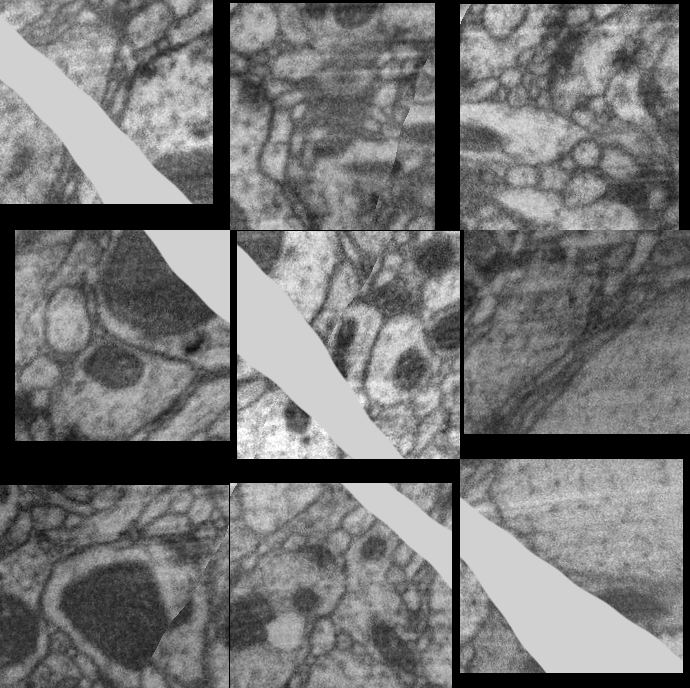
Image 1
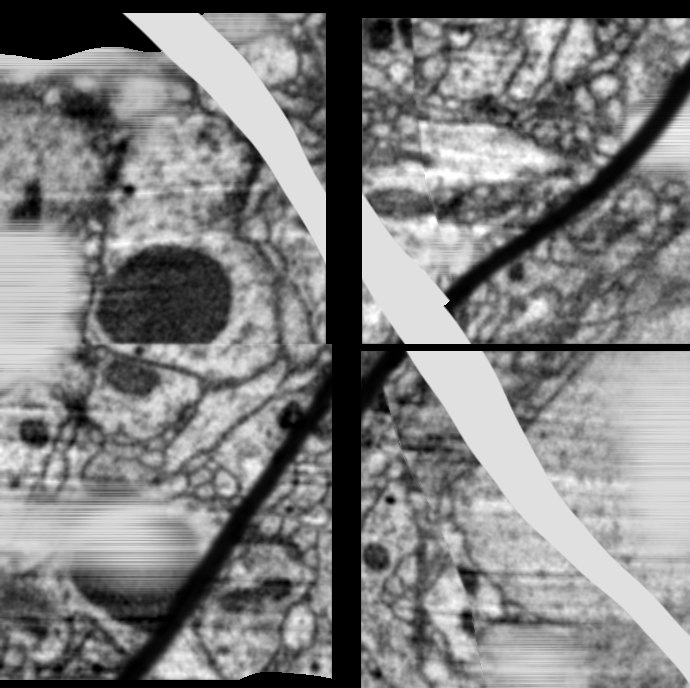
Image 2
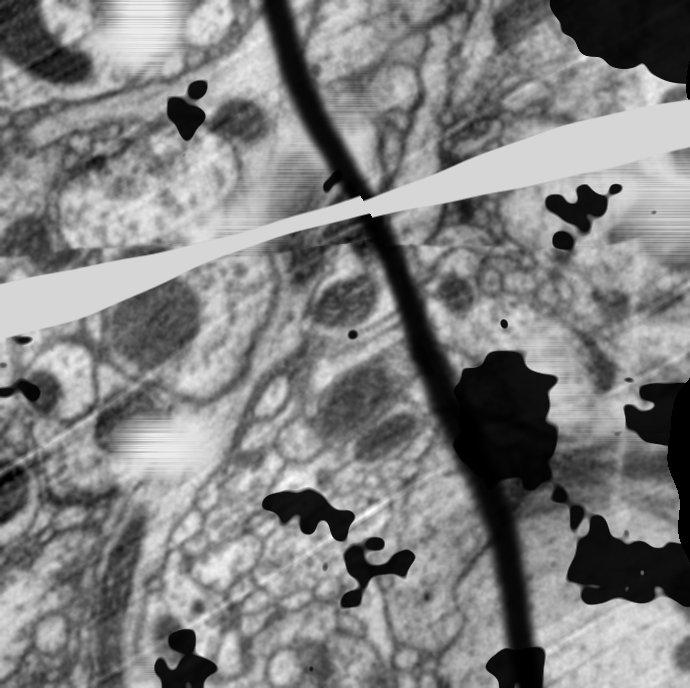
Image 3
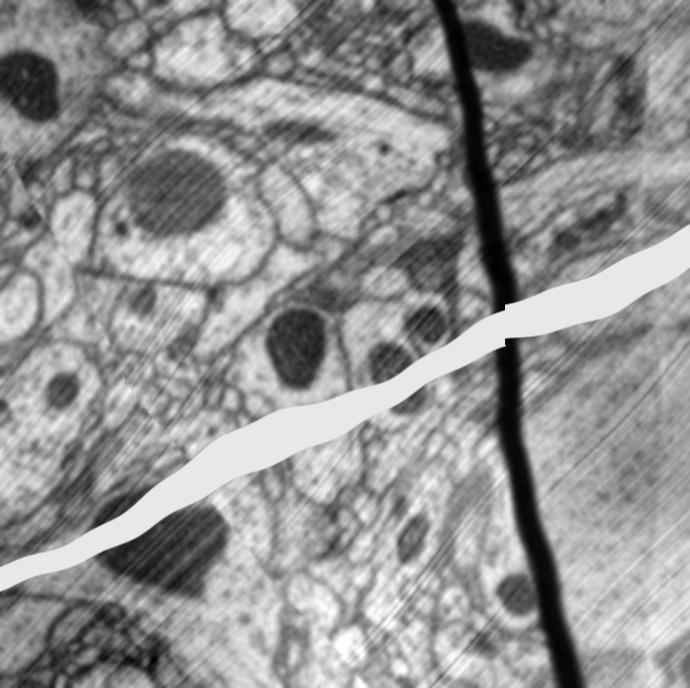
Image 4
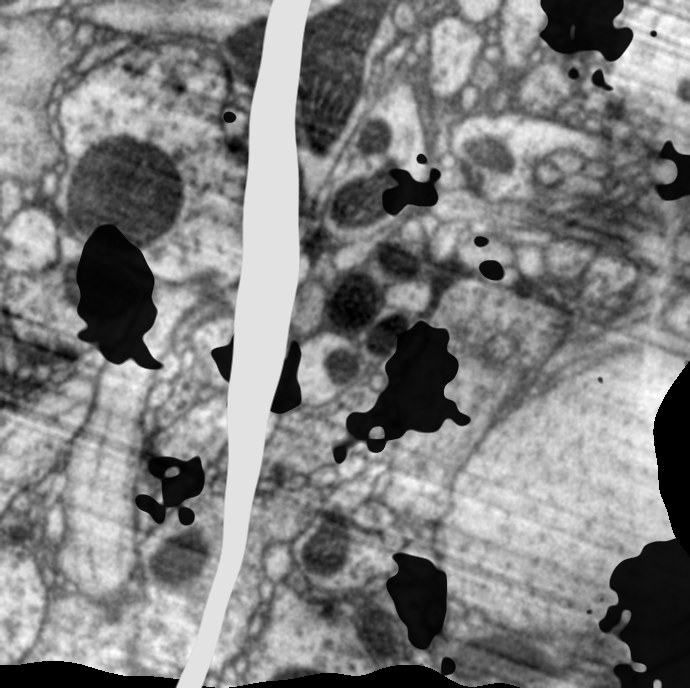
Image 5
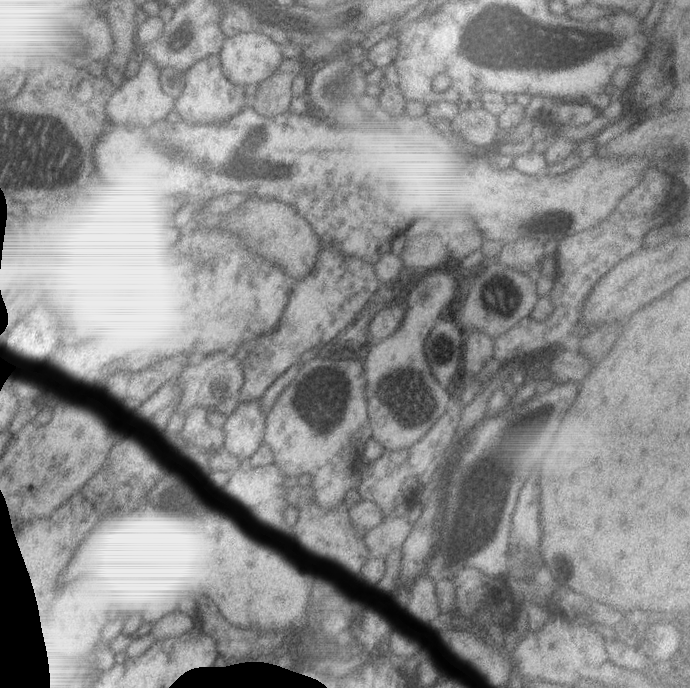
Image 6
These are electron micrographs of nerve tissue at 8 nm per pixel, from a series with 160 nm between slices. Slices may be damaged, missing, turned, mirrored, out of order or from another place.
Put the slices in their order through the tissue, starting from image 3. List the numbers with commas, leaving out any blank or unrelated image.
3, 5, 1, 2, 4, 6

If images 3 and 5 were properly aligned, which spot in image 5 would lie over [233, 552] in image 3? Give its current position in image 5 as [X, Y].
[198, 422]

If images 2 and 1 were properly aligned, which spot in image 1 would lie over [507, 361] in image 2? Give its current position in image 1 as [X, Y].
[525, 343]

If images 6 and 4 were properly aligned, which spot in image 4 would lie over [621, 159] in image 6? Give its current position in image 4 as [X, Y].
[569, 169]

